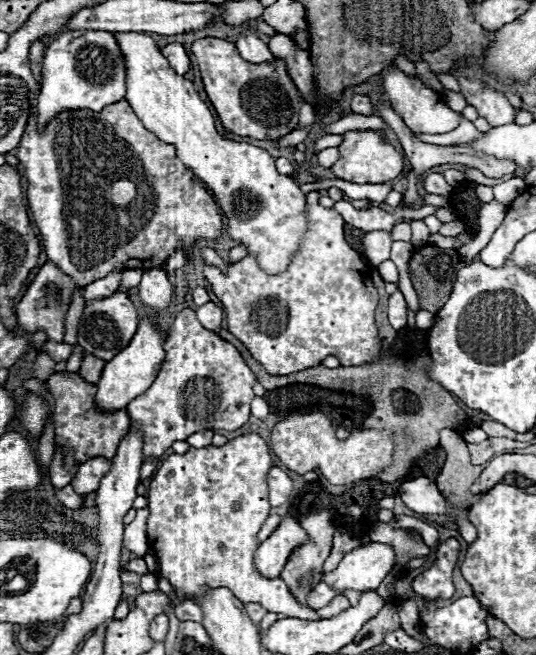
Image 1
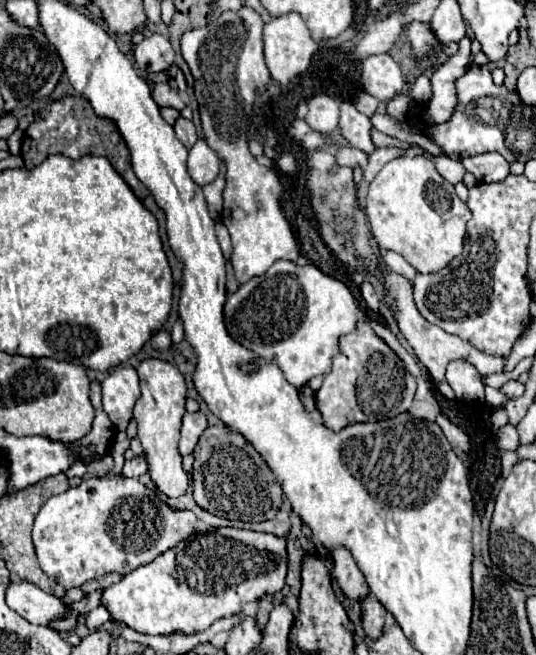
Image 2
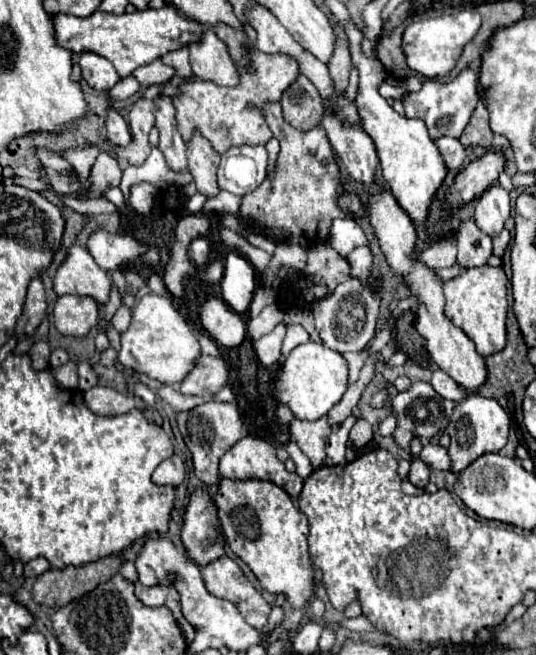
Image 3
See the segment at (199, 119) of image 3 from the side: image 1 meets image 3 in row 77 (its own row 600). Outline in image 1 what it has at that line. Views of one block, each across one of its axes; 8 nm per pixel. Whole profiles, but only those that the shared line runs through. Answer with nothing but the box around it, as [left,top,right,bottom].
[148,434,320,620]

